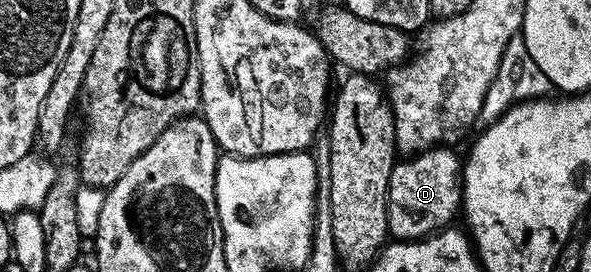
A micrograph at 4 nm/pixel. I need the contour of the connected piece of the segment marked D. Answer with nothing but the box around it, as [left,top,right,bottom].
[387,147,461,241]

